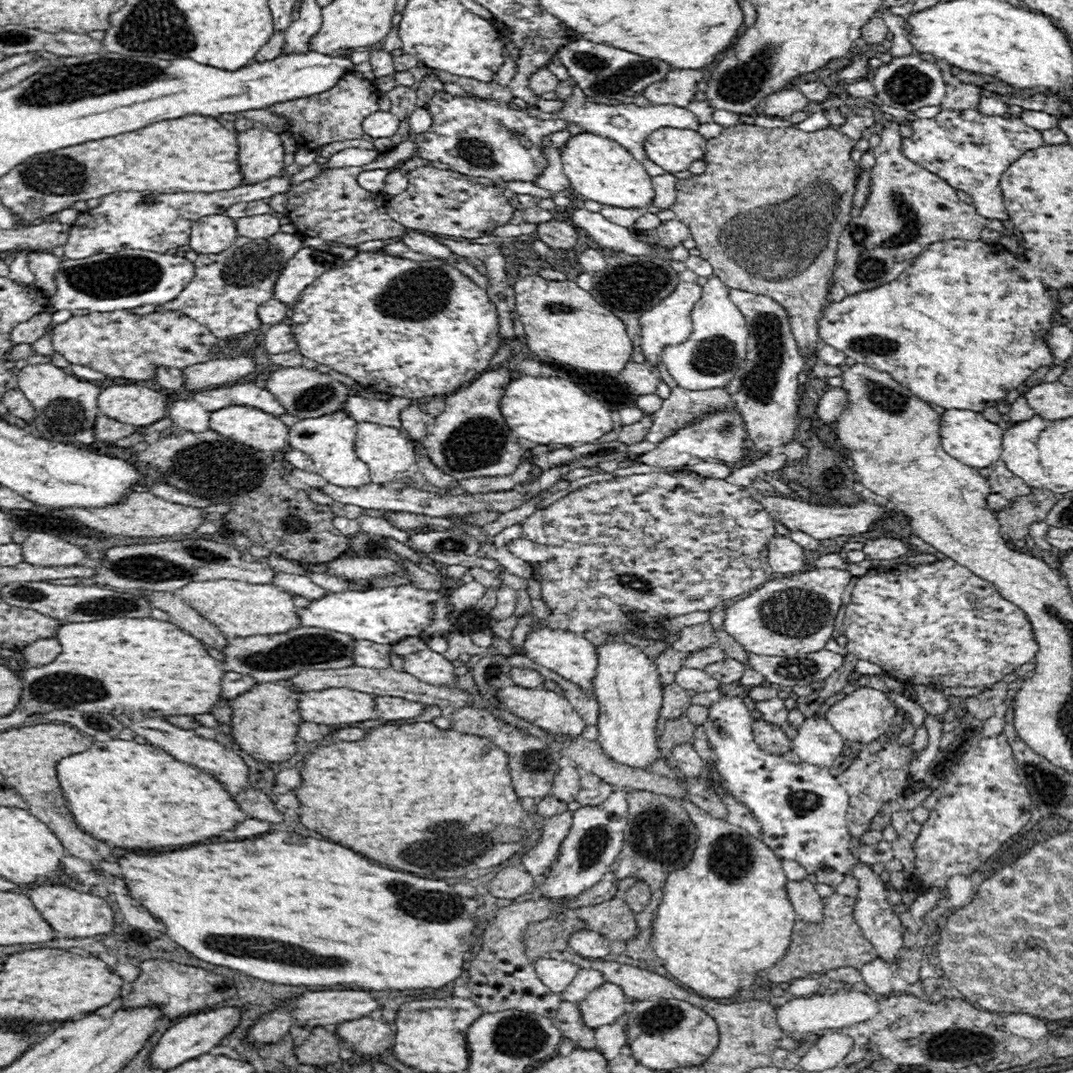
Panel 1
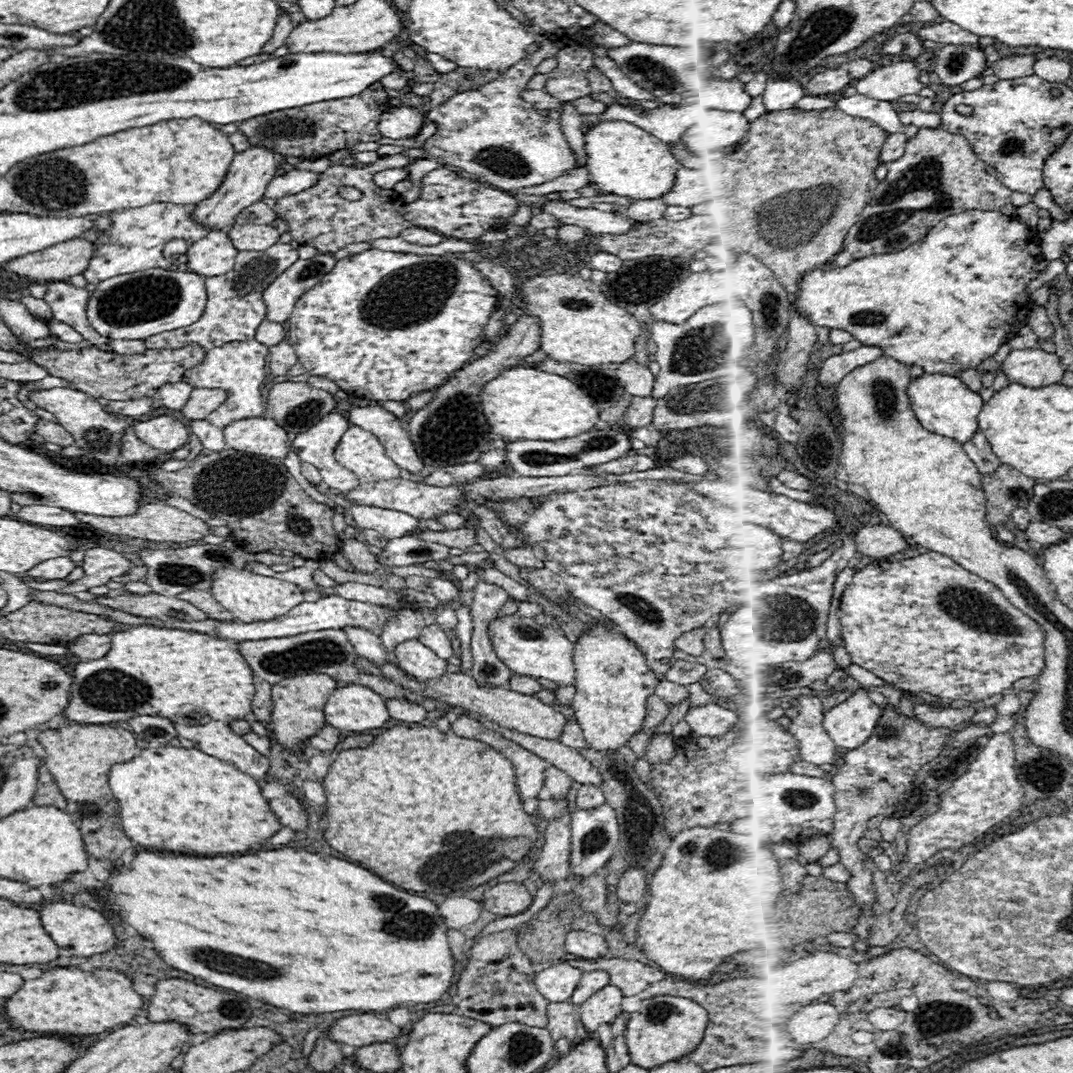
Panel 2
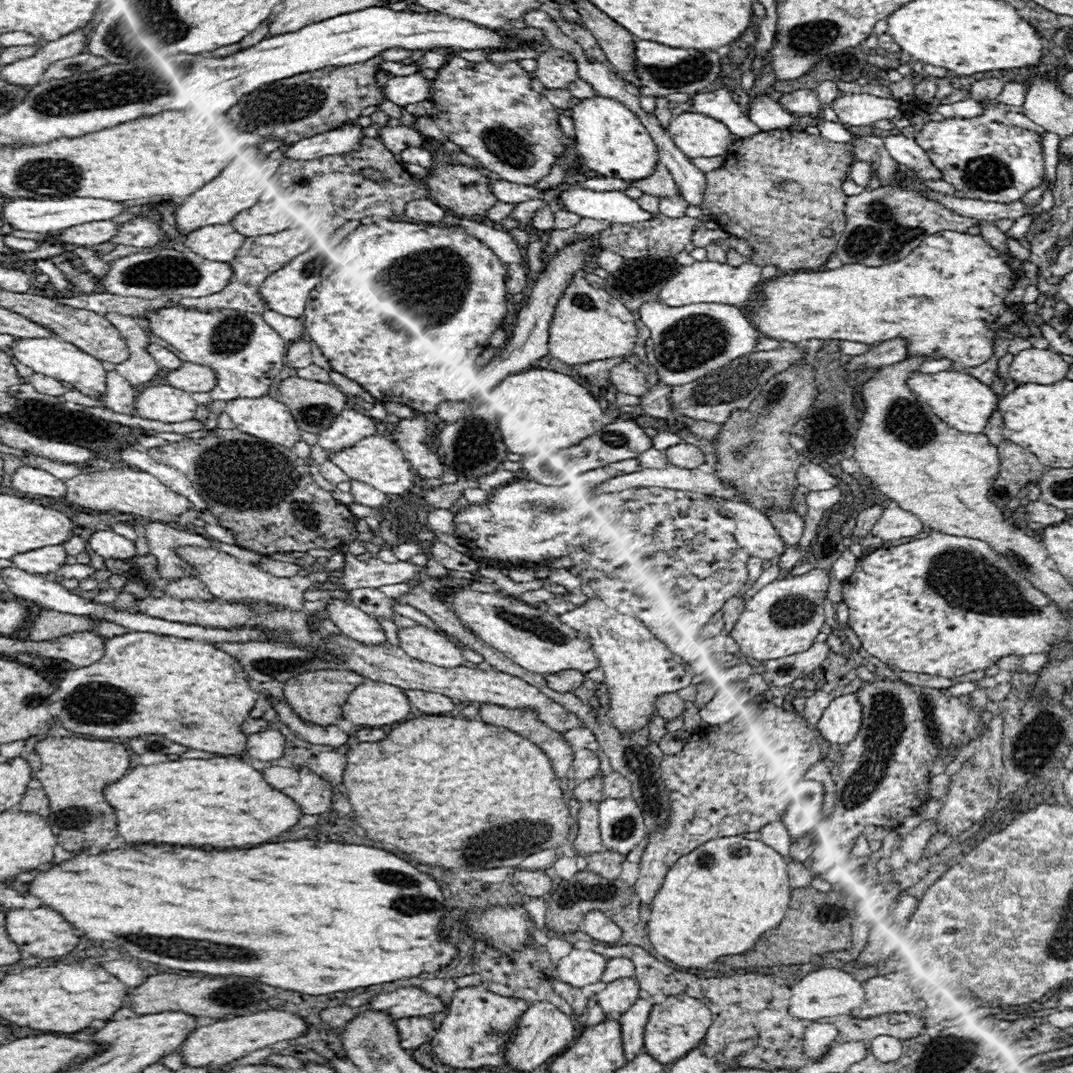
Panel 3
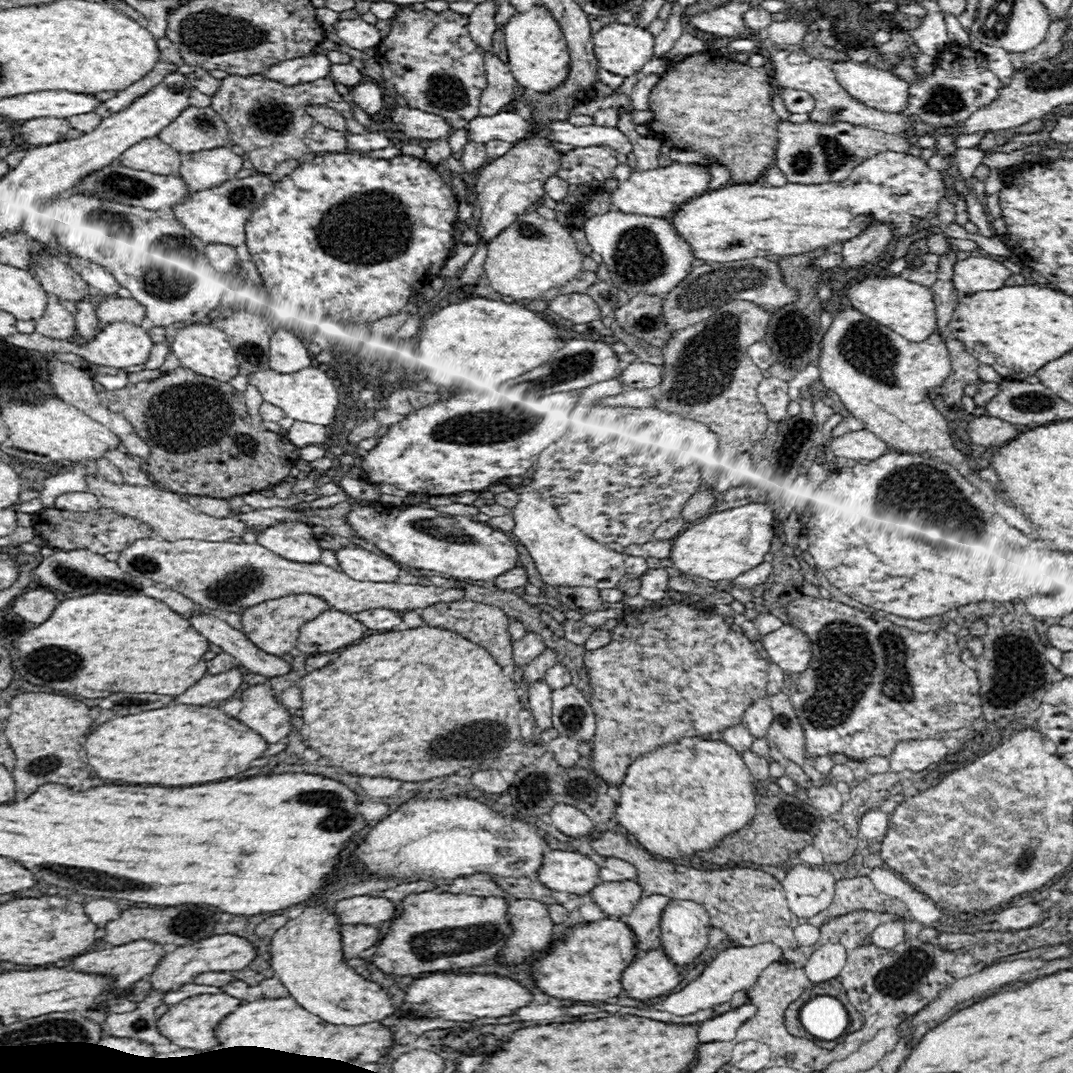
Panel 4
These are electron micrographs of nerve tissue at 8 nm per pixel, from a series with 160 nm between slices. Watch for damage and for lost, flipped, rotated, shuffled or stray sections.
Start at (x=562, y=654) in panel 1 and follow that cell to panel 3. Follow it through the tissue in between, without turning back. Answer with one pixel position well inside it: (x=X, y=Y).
(x=542, y=644)

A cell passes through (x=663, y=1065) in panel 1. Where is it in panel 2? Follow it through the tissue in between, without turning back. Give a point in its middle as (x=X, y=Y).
(x=663, y=1030)

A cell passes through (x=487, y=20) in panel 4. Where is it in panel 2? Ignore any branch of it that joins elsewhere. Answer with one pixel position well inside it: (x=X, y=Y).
(x=567, y=83)

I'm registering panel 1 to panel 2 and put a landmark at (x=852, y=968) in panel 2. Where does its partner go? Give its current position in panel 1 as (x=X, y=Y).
(x=872, y=989)

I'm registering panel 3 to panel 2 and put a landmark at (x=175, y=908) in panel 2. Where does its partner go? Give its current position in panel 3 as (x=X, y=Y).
(x=156, y=910)

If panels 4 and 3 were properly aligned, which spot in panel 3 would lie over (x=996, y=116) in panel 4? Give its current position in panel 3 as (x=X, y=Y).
(x=1042, y=194)

